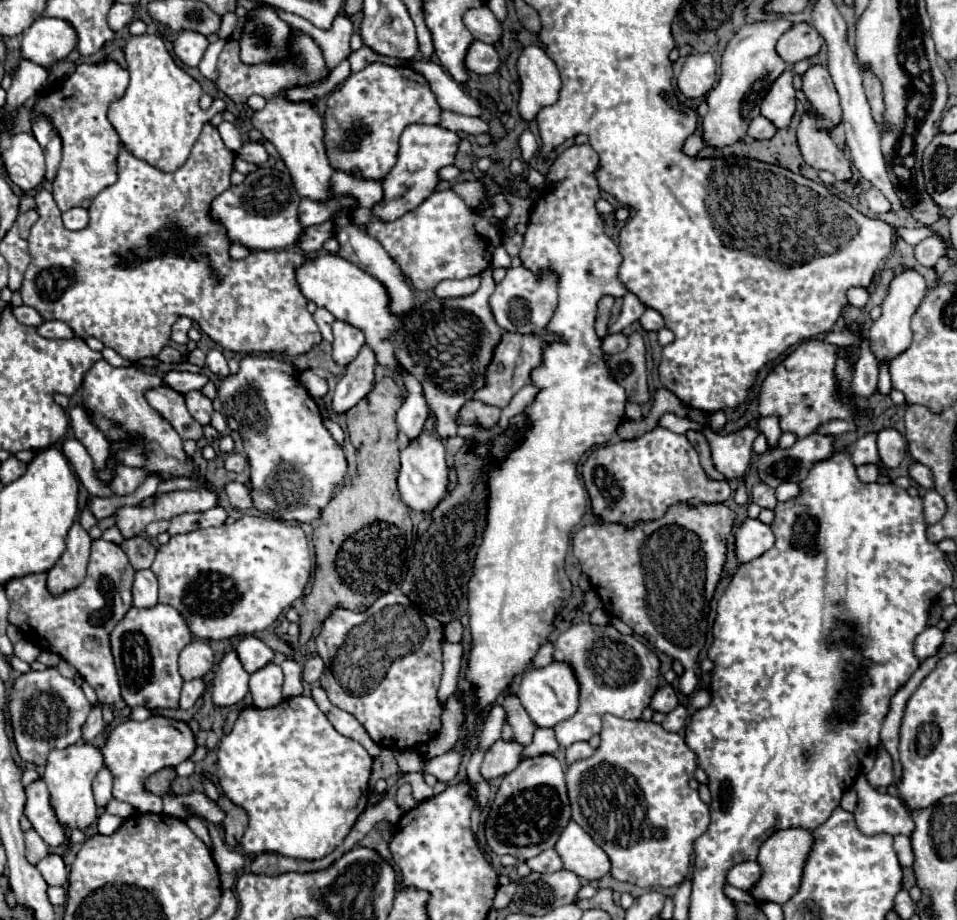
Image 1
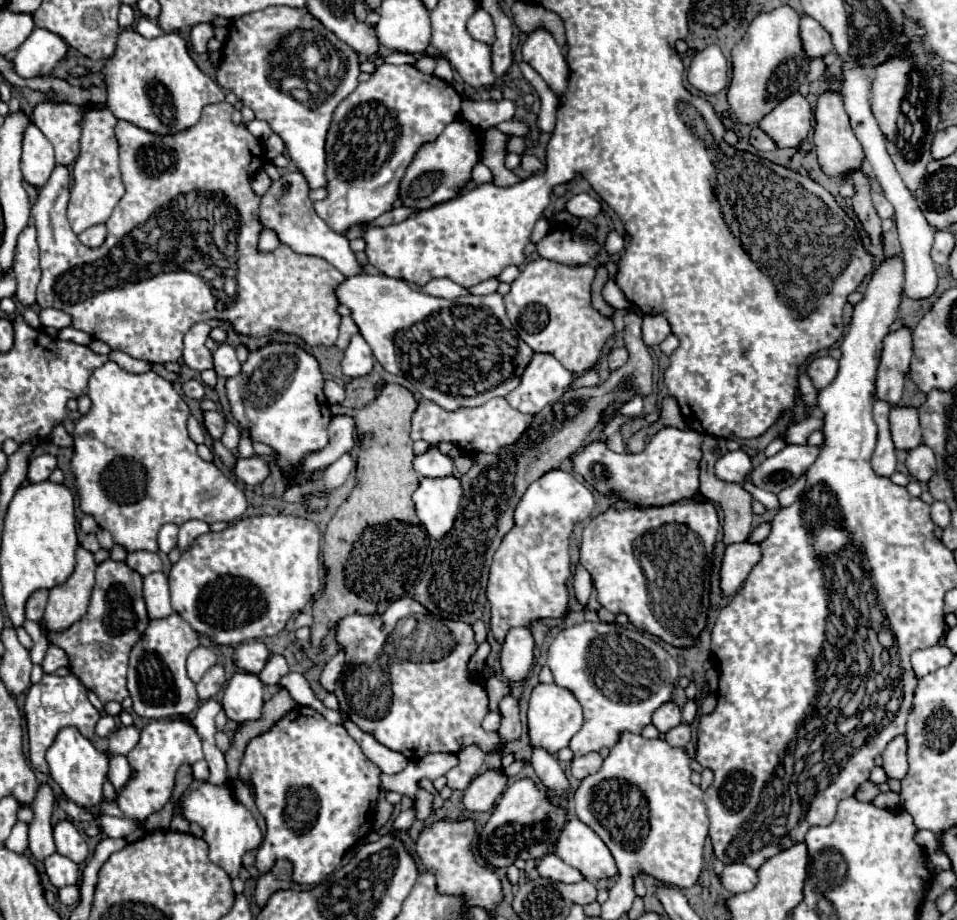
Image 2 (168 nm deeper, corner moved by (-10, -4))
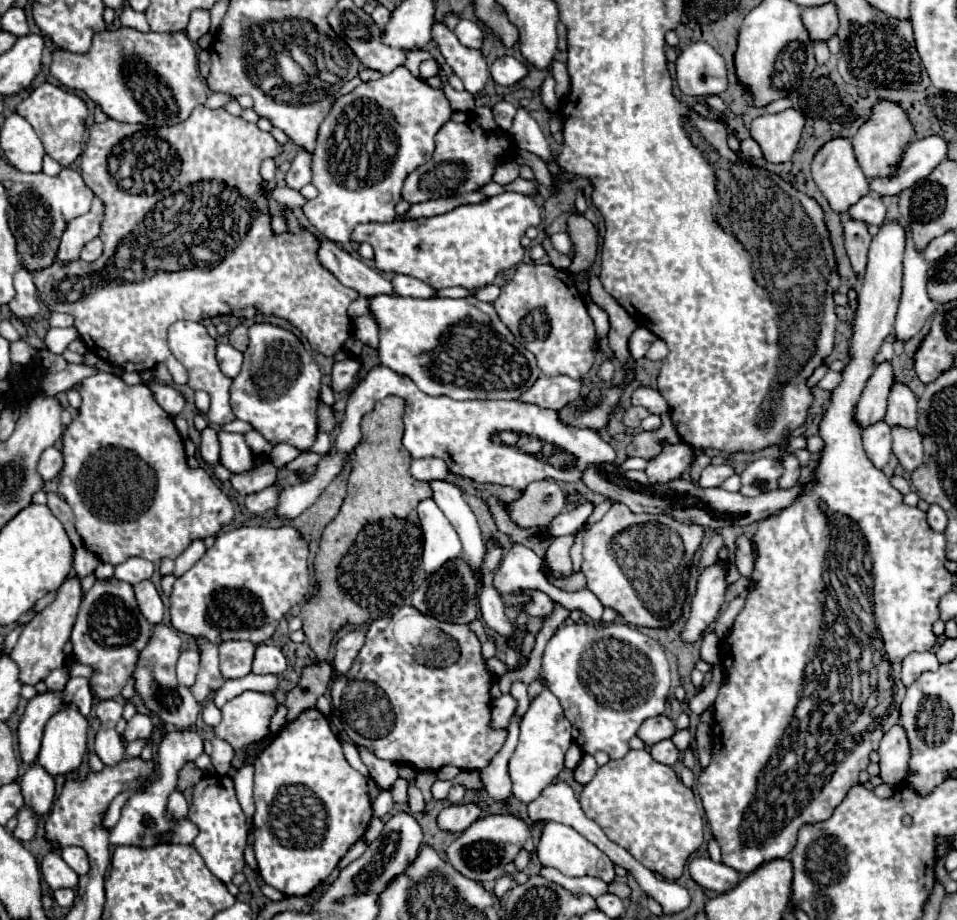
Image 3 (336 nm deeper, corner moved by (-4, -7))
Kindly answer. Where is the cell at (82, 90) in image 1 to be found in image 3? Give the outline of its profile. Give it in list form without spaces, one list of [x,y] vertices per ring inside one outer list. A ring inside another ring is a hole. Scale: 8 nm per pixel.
[[[94,196],[90,212],[82,214],[66,224],[66,230],[64,230],[60,246],[58,246],[58,258],[62,262],[76,260],[80,256],[82,246],[100,234],[102,220],[104,220],[104,202],[98,196]]]

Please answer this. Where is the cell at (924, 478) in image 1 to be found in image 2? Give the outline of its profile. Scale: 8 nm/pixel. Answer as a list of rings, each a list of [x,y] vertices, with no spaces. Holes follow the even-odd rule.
[[[924,443],[910,449],[908,451],[908,459],[906,459],[906,467],[910,471],[910,475],[922,483],[930,481],[930,477],[934,475],[936,469],[936,459],[930,447],[926,447]]]

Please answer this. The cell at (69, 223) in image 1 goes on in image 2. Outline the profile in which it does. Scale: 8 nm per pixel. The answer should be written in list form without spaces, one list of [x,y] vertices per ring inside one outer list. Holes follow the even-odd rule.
[[[94,225],[94,227],[86,229],[84,233],[80,233],[78,239],[86,247],[100,247],[106,239],[106,227],[104,225]]]

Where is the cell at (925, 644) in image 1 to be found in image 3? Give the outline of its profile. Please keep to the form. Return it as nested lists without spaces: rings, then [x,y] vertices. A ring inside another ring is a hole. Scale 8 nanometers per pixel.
[[[912,652],[902,662],[902,682],[910,686],[920,674],[928,670],[938,670],[940,662],[934,652]]]

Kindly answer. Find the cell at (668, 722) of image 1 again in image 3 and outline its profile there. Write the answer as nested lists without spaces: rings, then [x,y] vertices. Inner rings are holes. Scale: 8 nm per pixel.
[[[660,740],[658,744],[652,746],[650,754],[652,754],[658,762],[664,762],[664,764],[668,764],[668,766],[676,764],[678,758],[680,758],[680,750],[674,746],[672,740]]]

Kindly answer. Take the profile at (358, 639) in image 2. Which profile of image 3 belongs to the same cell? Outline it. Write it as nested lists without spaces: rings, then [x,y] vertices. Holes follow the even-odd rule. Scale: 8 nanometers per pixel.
[[[378,618],[378,620],[372,620],[368,624],[368,630],[366,630],[366,642],[362,646],[362,650],[358,652],[352,668],[348,670],[348,678],[350,680],[370,680],[374,682],[378,688],[376,692],[332,692],[332,704],[334,708],[338,706],[338,712],[340,712],[340,718],[342,718],[342,730],[344,734],[354,742],[354,744],[362,744],[366,746],[368,750],[372,750],[378,758],[384,758],[384,760],[390,760],[390,762],[396,762],[396,764],[412,764],[416,770],[440,770],[442,766],[456,766],[460,770],[480,770],[480,768],[486,768],[492,758],[496,756],[496,752],[502,748],[504,740],[506,740],[506,730],[492,730],[488,726],[490,722],[490,686],[492,686],[492,676],[488,674],[486,670],[486,664],[484,664],[484,658],[480,656],[480,642],[476,638],[476,634],[468,628],[468,626],[460,626],[460,624],[450,624],[450,622],[438,622],[438,634],[444,634],[444,636],[436,636],[436,642],[432,642],[430,646],[426,646],[428,650],[422,652],[424,658],[420,658],[418,662],[418,656],[414,656],[410,650],[406,650],[402,644],[396,642],[394,638],[394,630],[392,630],[392,622],[390,618]]]

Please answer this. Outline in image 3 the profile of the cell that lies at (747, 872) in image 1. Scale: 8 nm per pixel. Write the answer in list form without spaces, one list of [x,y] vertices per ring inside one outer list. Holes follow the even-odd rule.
[[[696,858],[688,864],[690,876],[696,884],[700,884],[706,890],[714,890],[718,894],[732,890],[740,882],[740,874],[726,866],[726,864],[716,864],[710,858]]]

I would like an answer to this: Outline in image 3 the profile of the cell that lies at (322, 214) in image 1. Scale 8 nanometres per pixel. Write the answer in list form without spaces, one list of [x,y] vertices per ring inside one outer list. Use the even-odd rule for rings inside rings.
[[[398,66],[380,80],[362,82],[352,92],[340,96],[318,130],[318,142],[312,160],[312,184],[318,188],[318,196],[304,204],[304,214],[310,224],[324,238],[346,244],[352,230],[364,222],[392,222],[396,218],[396,202],[404,178],[428,162],[434,154],[434,136],[450,120],[452,108],[442,90],[428,86],[424,80],[410,74],[408,68]]]

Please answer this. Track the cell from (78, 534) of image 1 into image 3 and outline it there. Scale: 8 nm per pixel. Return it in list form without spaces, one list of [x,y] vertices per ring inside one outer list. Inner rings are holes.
[[[70,576],[64,580],[64,584],[58,588],[56,598],[52,604],[48,604],[42,612],[38,612],[22,630],[14,650],[10,652],[10,658],[20,668],[20,682],[22,684],[36,684],[38,680],[44,680],[50,670],[60,668],[64,664],[62,648],[70,640],[70,630],[74,626],[78,608],[82,600],[82,584],[78,576]]]

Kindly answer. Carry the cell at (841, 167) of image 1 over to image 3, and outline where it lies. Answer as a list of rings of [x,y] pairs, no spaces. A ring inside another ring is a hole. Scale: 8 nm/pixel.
[[[848,218],[844,222],[844,238],[846,238],[846,252],[850,256],[852,268],[858,276],[862,276],[866,270],[866,256],[868,256],[868,248],[872,242],[868,224]]]

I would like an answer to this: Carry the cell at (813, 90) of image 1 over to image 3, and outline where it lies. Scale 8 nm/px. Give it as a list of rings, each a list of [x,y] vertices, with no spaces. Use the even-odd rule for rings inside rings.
[[[832,138],[828,140],[812,160],[812,178],[816,186],[822,190],[822,194],[828,198],[828,204],[834,212],[844,212],[848,206],[858,202],[862,196],[868,194],[868,178],[864,176],[850,138]]]

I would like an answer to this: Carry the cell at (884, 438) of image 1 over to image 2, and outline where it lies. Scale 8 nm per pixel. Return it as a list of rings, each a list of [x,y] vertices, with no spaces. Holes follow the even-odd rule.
[[[890,407],[890,431],[896,449],[914,449],[922,443],[920,423],[918,423],[918,409],[914,407]]]

